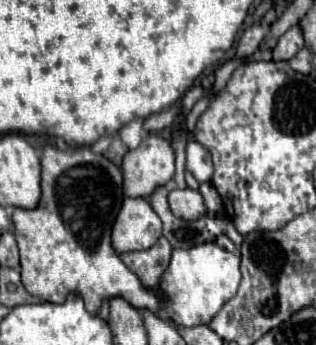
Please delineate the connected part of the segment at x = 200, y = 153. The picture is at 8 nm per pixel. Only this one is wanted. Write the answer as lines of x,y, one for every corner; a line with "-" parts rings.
195,139
187,141
187,169
193,173
193,177
199,183
211,181
211,175
213,175
211,153

